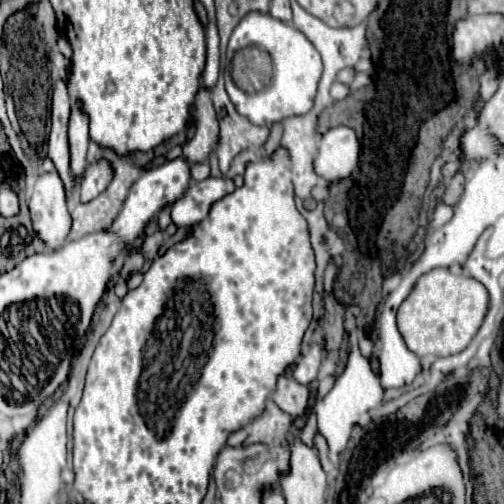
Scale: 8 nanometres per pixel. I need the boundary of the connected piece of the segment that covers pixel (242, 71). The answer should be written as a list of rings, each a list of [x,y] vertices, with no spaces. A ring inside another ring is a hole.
[[[250,11],[234,29],[230,43],[230,69],[226,91],[236,111],[256,125],[272,125],[288,115],[310,111],[322,61],[316,47],[294,25],[274,19],[270,13]]]

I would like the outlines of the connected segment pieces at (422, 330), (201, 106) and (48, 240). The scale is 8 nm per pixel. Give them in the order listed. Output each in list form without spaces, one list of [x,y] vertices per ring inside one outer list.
[[[432,269],[424,273],[412,293],[398,307],[398,331],[406,347],[418,357],[424,355],[456,355],[476,335],[488,309],[488,291],[472,277],[452,275],[448,269]]]
[[[206,87],[198,89],[198,93],[194,97],[194,103],[190,107],[188,125],[194,125],[196,133],[194,133],[194,137],[186,145],[182,145],[184,157],[190,163],[206,161],[208,153],[218,143],[218,121],[216,121],[210,89],[206,89]]]
[[[56,171],[42,173],[38,177],[28,205],[38,237],[46,243],[48,249],[60,247],[70,231],[70,213],[66,209],[62,179]]]

